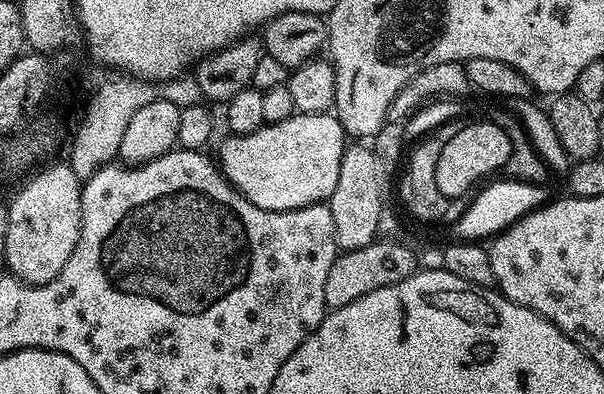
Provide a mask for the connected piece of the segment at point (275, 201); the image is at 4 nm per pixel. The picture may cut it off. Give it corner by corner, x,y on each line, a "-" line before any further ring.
295,112
294,116
284,119
283,121
271,121
263,123
251,133
240,133
237,135
226,135
222,141
222,146
218,149
216,164
222,171
227,183
242,197
247,197
253,205
268,211
288,211
289,209
303,209
309,205
320,205
329,202
332,191
336,191
336,178
340,175
340,159
344,155
348,144
348,135
342,130
342,125
333,112
329,113
299,113

